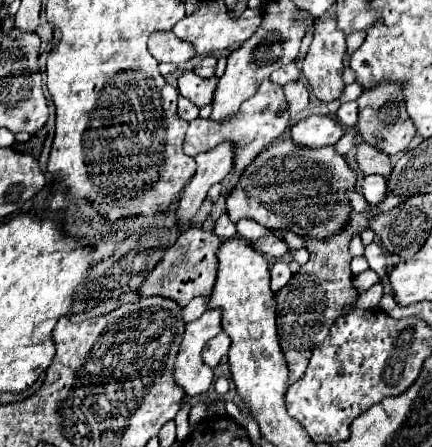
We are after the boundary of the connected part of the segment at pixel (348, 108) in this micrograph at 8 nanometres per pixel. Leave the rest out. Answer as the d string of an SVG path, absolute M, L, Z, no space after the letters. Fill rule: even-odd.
M346 102L340 106L340 110L336 112L338 122L346 128L354 128L356 126L356 118L358 118L358 106L356 102Z

